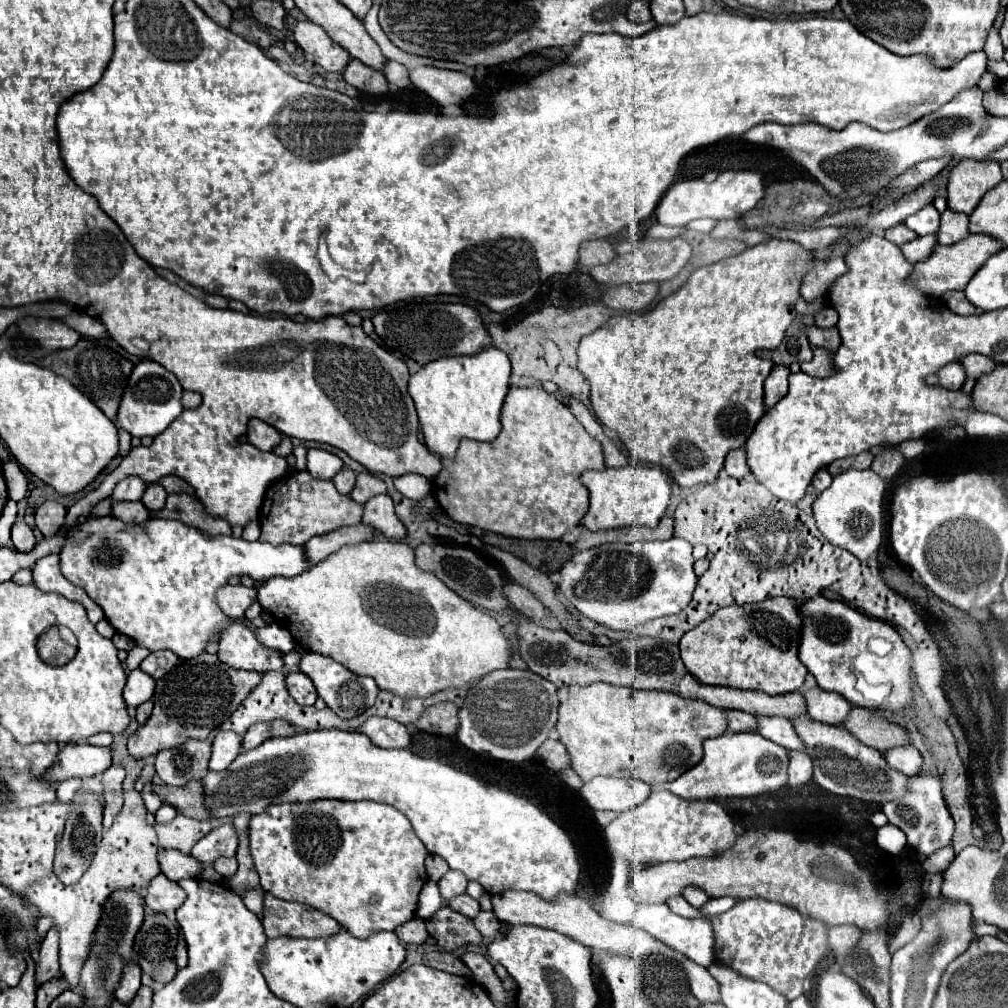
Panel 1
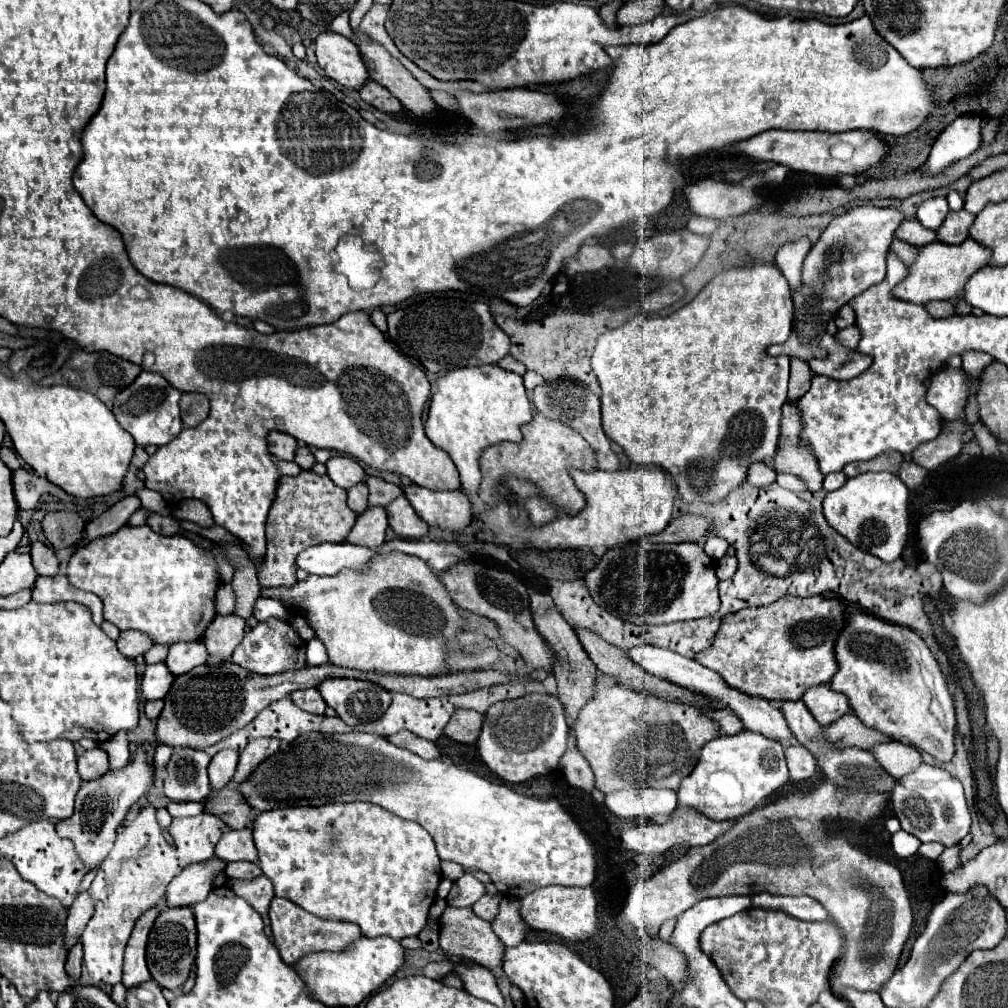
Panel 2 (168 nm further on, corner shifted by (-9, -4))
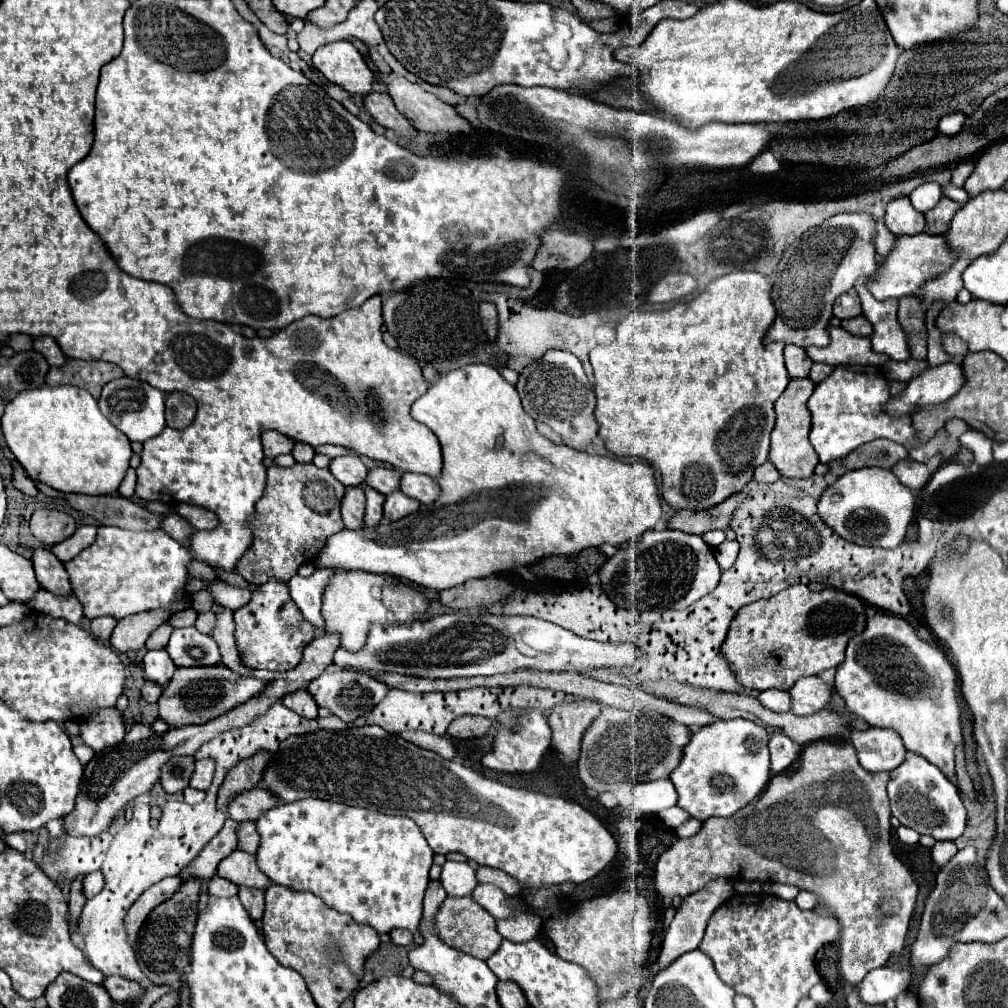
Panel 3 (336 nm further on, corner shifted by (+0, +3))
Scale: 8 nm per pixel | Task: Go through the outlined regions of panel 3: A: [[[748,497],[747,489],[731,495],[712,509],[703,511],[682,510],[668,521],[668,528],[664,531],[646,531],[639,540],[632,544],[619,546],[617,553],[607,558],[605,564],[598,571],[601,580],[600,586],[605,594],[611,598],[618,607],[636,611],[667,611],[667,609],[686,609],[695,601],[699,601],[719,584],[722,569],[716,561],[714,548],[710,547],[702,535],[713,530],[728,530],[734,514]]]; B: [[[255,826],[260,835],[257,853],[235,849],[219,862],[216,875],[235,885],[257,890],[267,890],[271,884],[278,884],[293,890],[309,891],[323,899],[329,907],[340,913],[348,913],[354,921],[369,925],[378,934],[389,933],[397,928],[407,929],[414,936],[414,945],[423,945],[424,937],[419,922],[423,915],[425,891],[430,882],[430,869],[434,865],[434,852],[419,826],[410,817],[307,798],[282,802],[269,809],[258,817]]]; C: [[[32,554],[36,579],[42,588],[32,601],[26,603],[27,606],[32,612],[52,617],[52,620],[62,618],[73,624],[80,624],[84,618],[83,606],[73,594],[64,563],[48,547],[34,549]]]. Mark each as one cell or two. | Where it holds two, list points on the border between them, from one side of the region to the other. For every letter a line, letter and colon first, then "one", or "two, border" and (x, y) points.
A: two, border (667, 528), (684, 532), (701, 536)
B: two, border (256, 854), (258, 868), (272, 883)
C: two, border (42, 588), (57, 596), (72, 594)

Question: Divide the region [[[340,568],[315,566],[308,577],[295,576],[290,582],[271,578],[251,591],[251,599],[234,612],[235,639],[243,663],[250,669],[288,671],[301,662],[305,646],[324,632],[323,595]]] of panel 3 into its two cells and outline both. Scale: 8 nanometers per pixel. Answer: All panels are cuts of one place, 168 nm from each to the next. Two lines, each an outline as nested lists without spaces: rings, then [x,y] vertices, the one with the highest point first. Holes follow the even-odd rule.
[[[315,566],[312,575],[295,576],[288,582],[293,601],[301,609],[303,617],[315,626],[317,633],[324,632],[323,595],[339,570],[336,567]]]
[[[271,578],[270,581],[251,591],[251,599],[234,612],[235,639],[243,663],[250,669],[267,671],[288,671],[301,662],[305,646],[317,636],[315,626],[303,617],[301,609],[291,597],[288,582]]]

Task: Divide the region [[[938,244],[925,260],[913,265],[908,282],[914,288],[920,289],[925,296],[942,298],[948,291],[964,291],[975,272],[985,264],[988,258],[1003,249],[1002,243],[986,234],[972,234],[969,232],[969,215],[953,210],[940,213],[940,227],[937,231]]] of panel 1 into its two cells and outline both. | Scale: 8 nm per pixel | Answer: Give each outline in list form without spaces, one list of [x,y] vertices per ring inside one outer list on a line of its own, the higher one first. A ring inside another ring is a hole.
[[[953,210],[940,213],[940,227],[937,231],[937,241],[941,245],[949,246],[958,243],[969,235],[969,215]]]
[[[970,233],[963,240],[949,246],[938,243],[933,247],[929,257],[913,265],[908,282],[914,288],[920,289],[925,296],[937,297],[937,299],[942,298],[948,291],[964,291],[975,272],[985,264],[988,258],[1001,249],[1003,249],[1002,243],[986,234]]]

